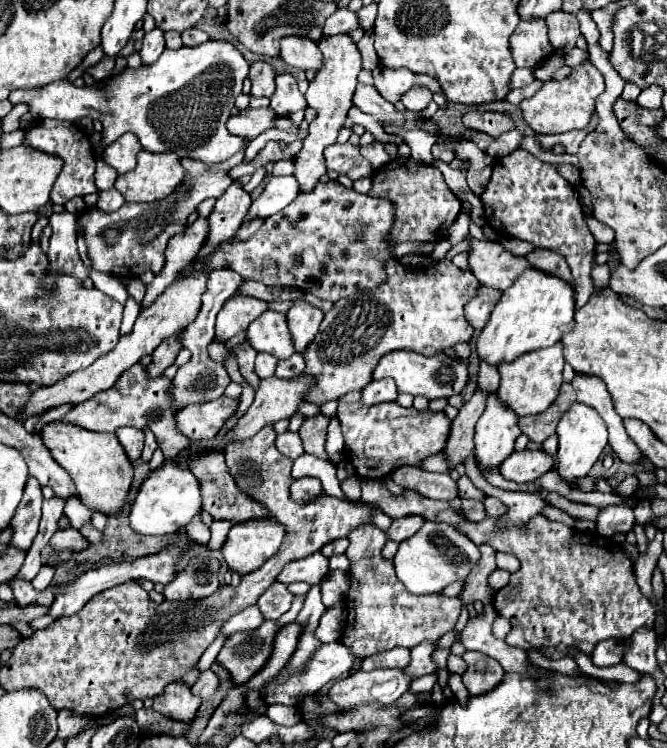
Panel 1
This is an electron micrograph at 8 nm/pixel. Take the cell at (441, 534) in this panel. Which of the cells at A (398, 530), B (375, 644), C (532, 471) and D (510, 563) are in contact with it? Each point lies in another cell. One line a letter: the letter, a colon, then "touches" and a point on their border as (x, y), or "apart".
A: touches (413, 534)
B: touches (405, 585)
C: apart
D: apart

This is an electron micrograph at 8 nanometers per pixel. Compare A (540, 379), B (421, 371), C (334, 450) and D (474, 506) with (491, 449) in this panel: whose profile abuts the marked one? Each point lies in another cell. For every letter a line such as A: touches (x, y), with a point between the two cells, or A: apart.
A: touches (505, 406)
B: apart
C: apart
D: apart

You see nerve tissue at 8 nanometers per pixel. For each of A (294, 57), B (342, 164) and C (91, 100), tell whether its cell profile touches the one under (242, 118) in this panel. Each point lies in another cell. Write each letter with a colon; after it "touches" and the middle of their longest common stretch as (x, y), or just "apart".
A: apart
B: apart
C: touches (243, 137)

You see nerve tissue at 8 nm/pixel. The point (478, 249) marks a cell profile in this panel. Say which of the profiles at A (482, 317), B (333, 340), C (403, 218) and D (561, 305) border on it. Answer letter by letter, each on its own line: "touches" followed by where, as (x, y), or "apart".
A: touches (490, 287)
B: touches (475, 277)
C: apart
D: touches (517, 278)

